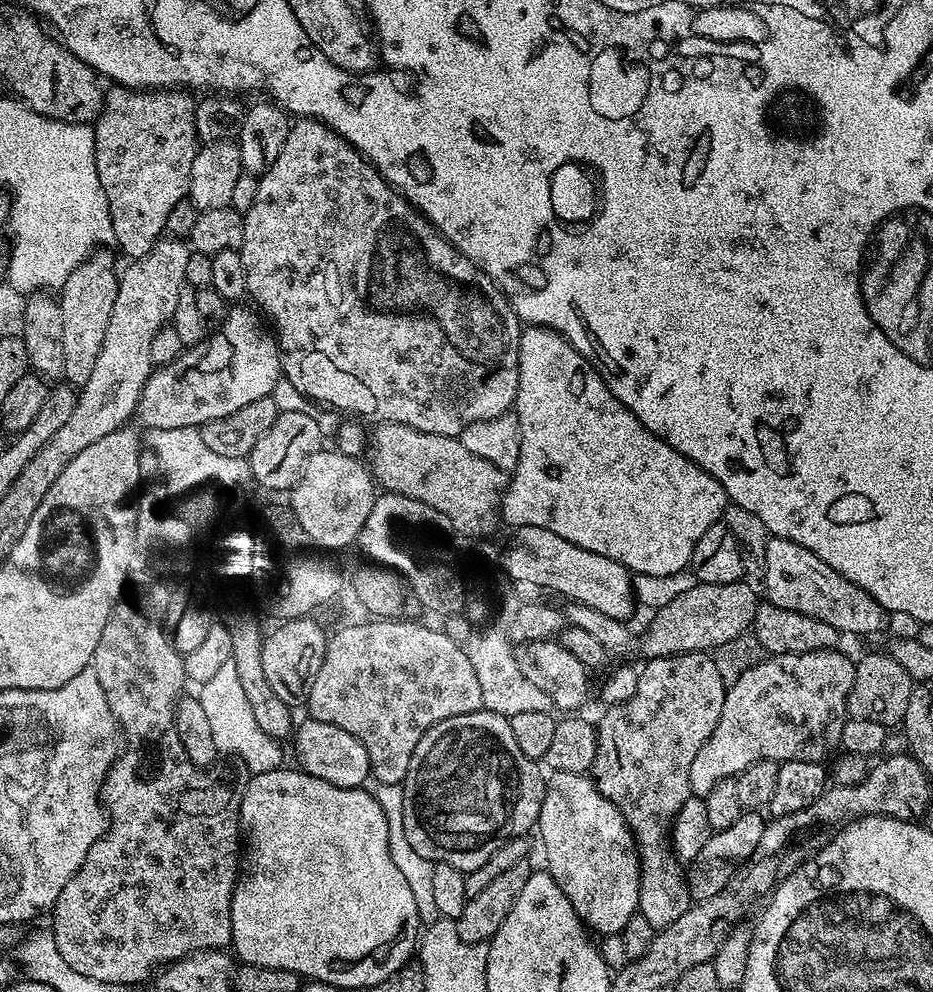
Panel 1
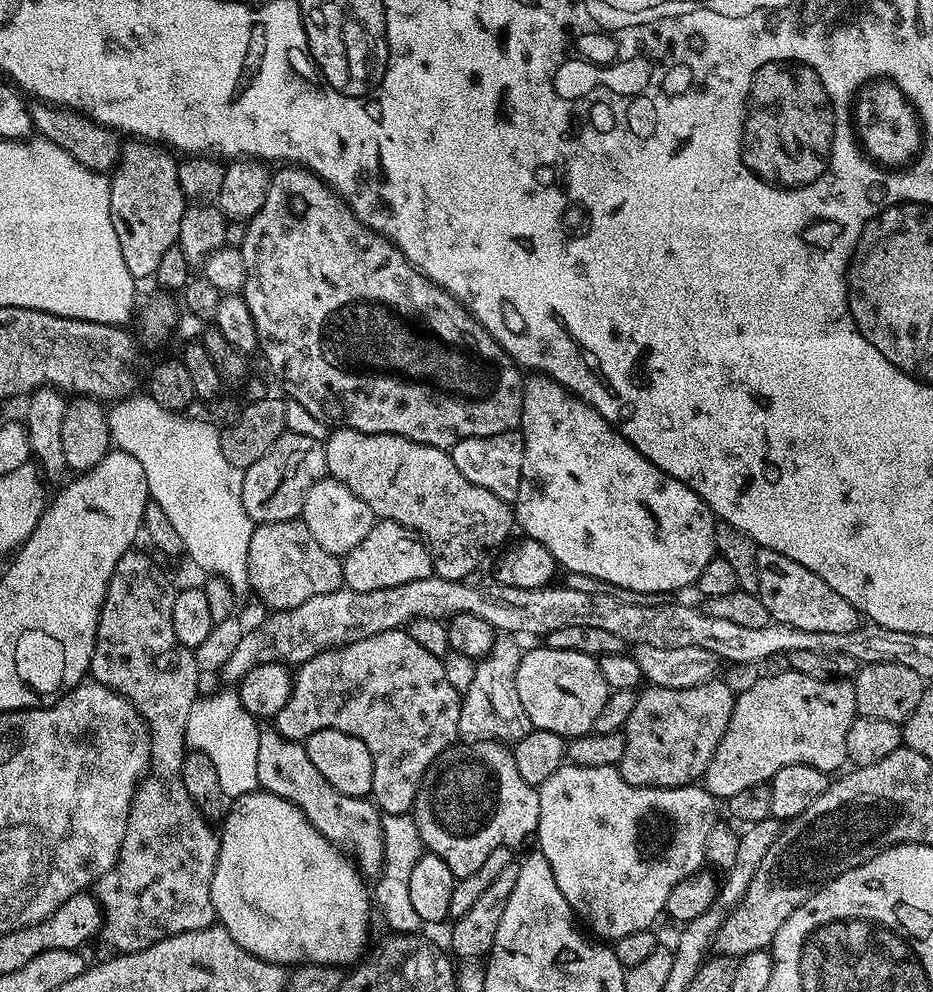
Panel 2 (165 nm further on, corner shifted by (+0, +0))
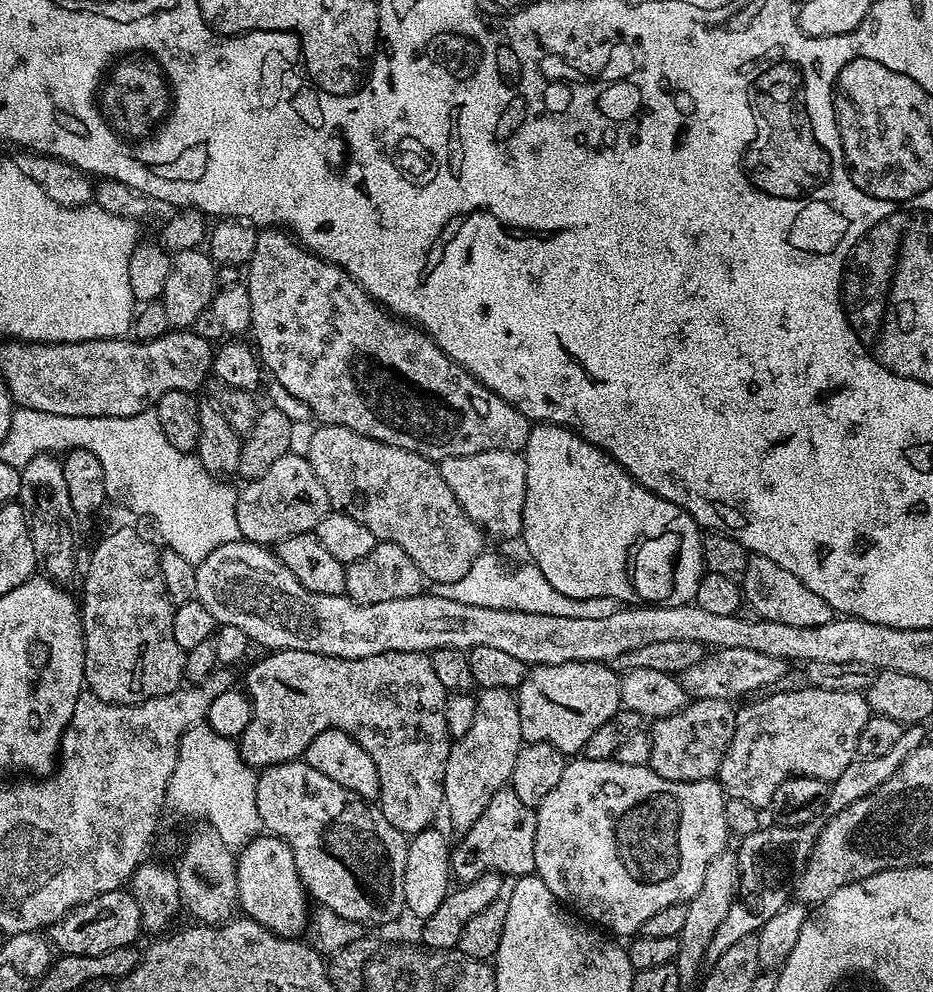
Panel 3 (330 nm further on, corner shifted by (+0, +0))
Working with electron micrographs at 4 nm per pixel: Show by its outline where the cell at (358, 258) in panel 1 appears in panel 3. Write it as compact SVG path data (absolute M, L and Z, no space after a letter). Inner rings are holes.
M268 226L265 227L263 231L259 233L259 235L257 235L256 245L254 246L254 254L251 256L251 258L248 259L248 263L246 265L246 287L248 289L248 293L250 294L250 310L252 311L252 326L250 329L250 336L253 336L251 339L254 341L254 347L258 353L258 359L261 365L263 365L267 371L269 368L269 370L272 371L273 376L271 379L275 381L275 383L280 384L290 394L294 394L294 398L301 400L301 402L303 402L303 404L305 404L308 408L309 413L311 413L313 417L317 416L317 421L323 422L325 424L346 426L350 430L354 430L366 438L374 438L383 444L398 446L402 450L410 450L414 454L422 454L426 459L435 460L437 462L445 460L446 458L458 458L462 454L482 454L482 450L510 450L511 452L523 453L526 442L530 438L532 424L519 410L517 410L517 408L510 406L510 402L506 402L498 394L491 392L489 388L487 388L487 386L482 383L481 380L471 376L471 374L466 371L466 369L464 369L461 364L454 363L454 361L452 361L451 358L449 358L447 354L445 354L444 351L441 350L441 348L438 347L438 345L434 343L431 338L429 338L427 332L425 332L423 328L419 326L413 326L411 323L397 318L395 315L393 315L393 313L389 312L383 304L376 303L376 301L373 300L371 296L369 296L367 290L365 290L365 288L359 284L359 282L356 281L356 279L351 276L349 272L345 272L344 269L339 268L336 264L332 264L328 260L324 260L320 256L315 256L313 252L308 251L308 249L305 248L303 244L293 239L293 237L289 235L287 231L281 230L276 226Z

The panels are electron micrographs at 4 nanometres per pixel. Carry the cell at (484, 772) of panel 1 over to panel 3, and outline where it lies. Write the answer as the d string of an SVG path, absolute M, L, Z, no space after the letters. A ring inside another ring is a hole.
M505 786L486 806L482 818L459 837L460 845L452 848L452 875L460 884L474 882L487 872L498 872L508 878L531 876L534 866L534 834L536 813L526 802L521 802L511 787Z

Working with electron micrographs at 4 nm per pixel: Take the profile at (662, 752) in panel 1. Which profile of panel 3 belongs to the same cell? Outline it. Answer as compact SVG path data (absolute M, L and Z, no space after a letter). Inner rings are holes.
M718 698L693 699L682 710L657 720L651 725L652 749L650 750L647 767L654 769L662 778L673 780L674 782L713 779L719 773L722 758L730 746L730 738L734 738L735 725L736 708L733 701L719 700Z

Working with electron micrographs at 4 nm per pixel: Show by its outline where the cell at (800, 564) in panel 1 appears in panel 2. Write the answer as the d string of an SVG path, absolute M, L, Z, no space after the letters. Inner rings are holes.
M757 547L756 573L758 590L755 594L775 623L794 626L798 630L814 630L818 634L846 634L862 623L860 613L842 598L842 594L838 594L838 590L826 586L818 574L794 562L794 558L786 558L786 554Z

